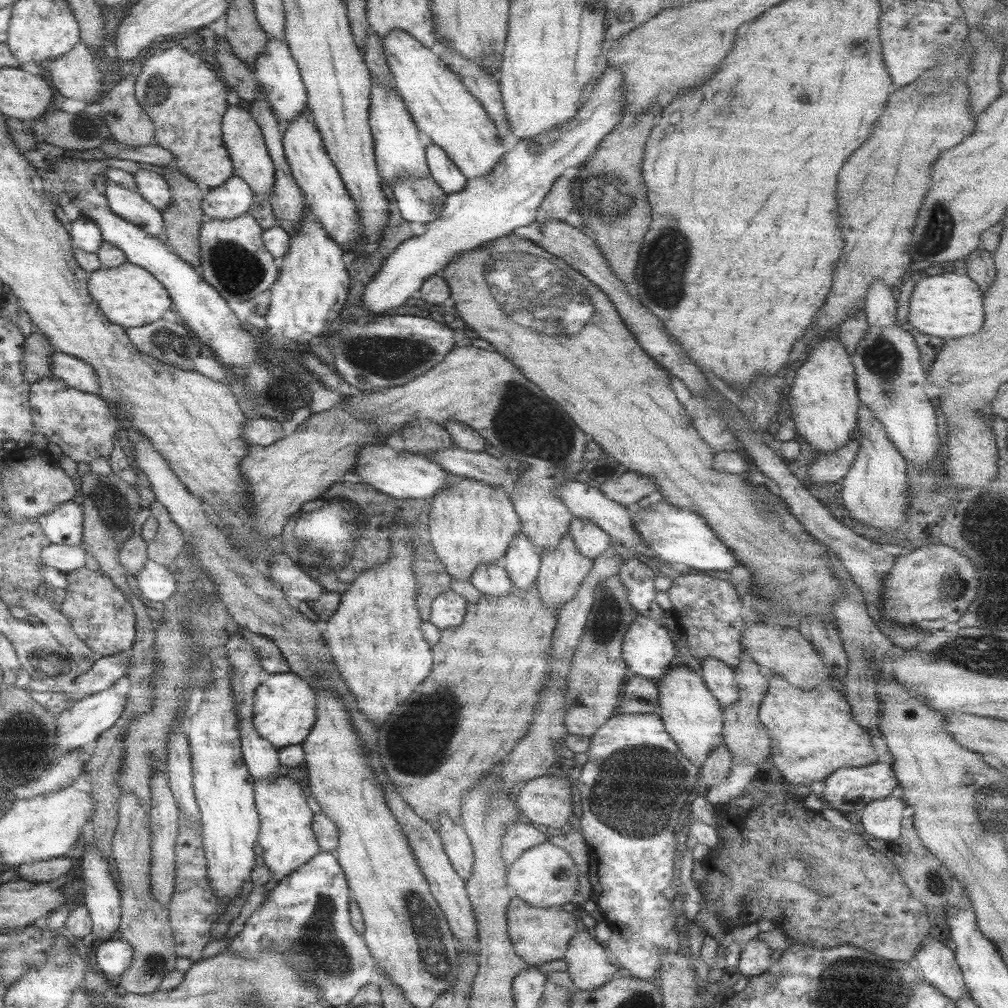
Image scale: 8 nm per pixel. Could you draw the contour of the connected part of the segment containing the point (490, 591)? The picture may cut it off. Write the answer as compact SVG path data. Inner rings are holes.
M479 564L471 574L469 584L481 594L491 598L507 596L511 590L511 578L499 564Z

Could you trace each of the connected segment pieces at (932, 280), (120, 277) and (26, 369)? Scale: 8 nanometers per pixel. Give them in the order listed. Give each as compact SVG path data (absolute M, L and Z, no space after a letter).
M937 272L935 276L921 278L911 296L909 296L909 314L907 314L907 328L919 330L927 336L935 336L941 340L961 338L961 336L975 336L977 330L983 326L983 300L981 290L977 284L961 274L961 272Z
M73 250L73 258L81 266L81 274L89 274L87 280L89 296L97 302L105 318L117 328L127 330L127 328L147 326L157 320L163 320L163 314L167 310L173 310L173 300L169 292L159 280L155 280L155 276L151 276L151 272L127 262L117 268L101 268L97 254L85 254L81 250Z
M35 330L31 336L25 338L23 346L23 374L29 384L51 378L51 364L53 364L53 354L57 350L49 344L49 340Z

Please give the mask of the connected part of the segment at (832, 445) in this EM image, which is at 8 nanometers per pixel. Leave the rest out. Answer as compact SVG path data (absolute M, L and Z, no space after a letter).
M865 312L847 318L835 332L833 340L821 340L819 344L815 344L815 348L811 348L811 356L807 356L807 360L797 368L791 382L787 404L795 422L797 440L809 444L809 448L817 454L831 454L839 448L845 448L855 438L859 420L857 414L861 414L863 408L857 396L855 368L853 364L849 364L849 360L855 352L855 346L867 334L867 328L869 324Z

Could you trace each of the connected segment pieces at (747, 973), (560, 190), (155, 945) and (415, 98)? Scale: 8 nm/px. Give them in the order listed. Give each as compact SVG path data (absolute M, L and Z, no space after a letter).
M753 938L741 946L739 964L737 964L737 978L753 978L759 974L765 974L769 966L773 966L773 950L769 944Z
M565 178L555 180L551 190L541 200L535 220L541 224L545 224L547 220L571 222L573 214L575 214L575 204L571 198L571 182Z
M123 790L119 796L119 820L111 840L111 852L119 868L121 880L121 922L117 938L123 944L129 944L133 950L131 964L119 976L117 988L125 994L153 994L157 992L161 980L175 970L175 942L169 924L169 910L159 906L151 896L151 822L149 810L143 808L135 792Z
M403 32L387 36L383 40L383 52L391 70L395 94L401 98L405 112L411 114L417 130L429 136L431 146L425 148L429 178L445 194L455 194L467 180L479 180L493 174L507 152L501 146L495 122L485 114L477 98L467 92L459 76L451 72L433 50Z

